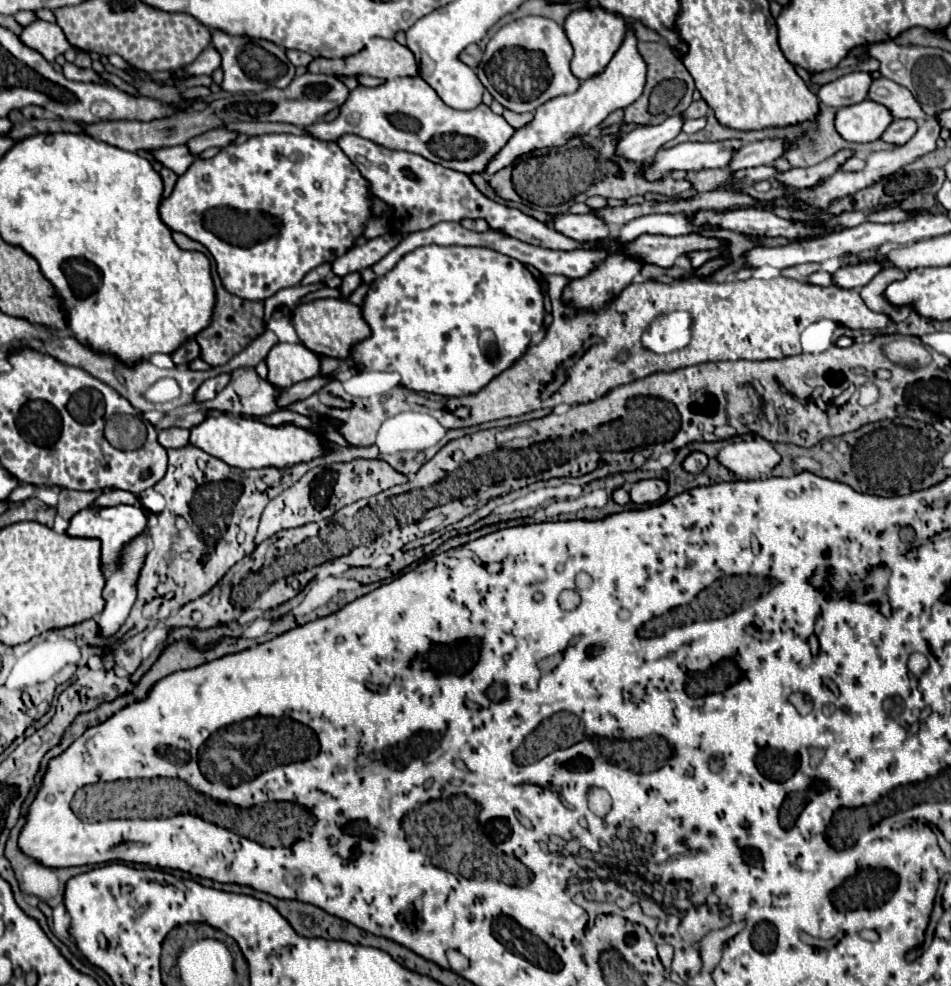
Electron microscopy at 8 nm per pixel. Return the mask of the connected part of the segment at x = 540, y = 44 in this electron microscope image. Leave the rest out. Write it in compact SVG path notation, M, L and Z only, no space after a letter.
M526 16L518 18L510 24L504 24L492 40L486 44L480 64L476 68L476 76L484 84L484 88L492 94L494 100L498 100L504 108L512 112L534 112L540 104L562 96L562 94L572 94L580 86L580 80L572 76L570 70L570 60L572 60L572 44L568 44L568 38L564 36L564 28L556 24L550 18L540 18L540 16Z

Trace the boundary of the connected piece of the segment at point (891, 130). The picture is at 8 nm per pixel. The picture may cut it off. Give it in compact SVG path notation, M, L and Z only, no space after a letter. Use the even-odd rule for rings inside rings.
M894 120L882 134L882 140L892 144L906 144L916 134L918 124L914 120Z

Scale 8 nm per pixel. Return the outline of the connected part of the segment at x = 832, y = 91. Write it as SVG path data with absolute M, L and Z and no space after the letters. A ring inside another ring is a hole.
M850 72L818 90L818 96L828 106L850 106L868 98L872 76L868 72Z

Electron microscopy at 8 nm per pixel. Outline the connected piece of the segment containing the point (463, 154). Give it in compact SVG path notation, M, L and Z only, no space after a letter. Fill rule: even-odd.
M396 78L374 88L356 86L340 106L340 116L336 120L316 122L308 132L320 140L338 140L342 134L356 134L384 148L414 152L440 166L474 174L484 172L488 160L512 138L514 128L484 104L460 112L448 108L422 78ZM350 114L358 114L358 120L346 120Z

